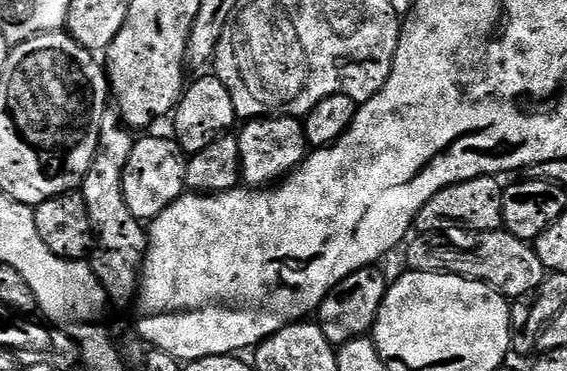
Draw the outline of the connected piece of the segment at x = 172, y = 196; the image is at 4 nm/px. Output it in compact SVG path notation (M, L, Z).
M148 136L136 138L130 160L126 160L126 172L122 176L122 196L126 196L126 208L130 208L136 218L151 220L166 212L174 204L174 200L186 193L189 155L184 153L175 137L144 137Z

